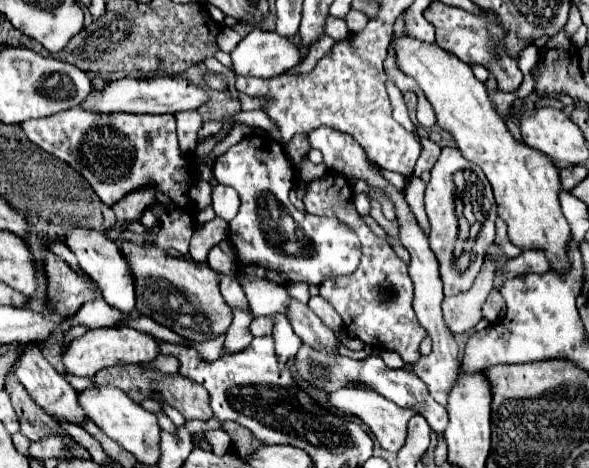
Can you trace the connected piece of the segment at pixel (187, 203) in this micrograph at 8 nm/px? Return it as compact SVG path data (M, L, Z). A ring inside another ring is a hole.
M76 106L76 108L70 108L68 112L58 112L56 116L48 116L44 120L26 120L22 124L22 130L36 146L58 156L74 170L82 172L82 176L88 180L96 196L106 206L116 204L130 192L136 192L142 188L154 188L156 200L148 208L152 210L152 214L160 224L156 244L162 250L178 250L182 256L188 256L188 244L196 224L196 206L190 198L190 188L198 178L198 166L192 160L192 156L186 156L178 146L174 114L124 114L124 112L98 114L94 110Z

